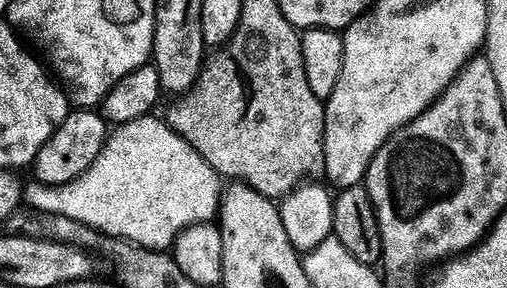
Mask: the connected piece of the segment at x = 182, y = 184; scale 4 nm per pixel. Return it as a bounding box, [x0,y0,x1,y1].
[23,116,222,252]

